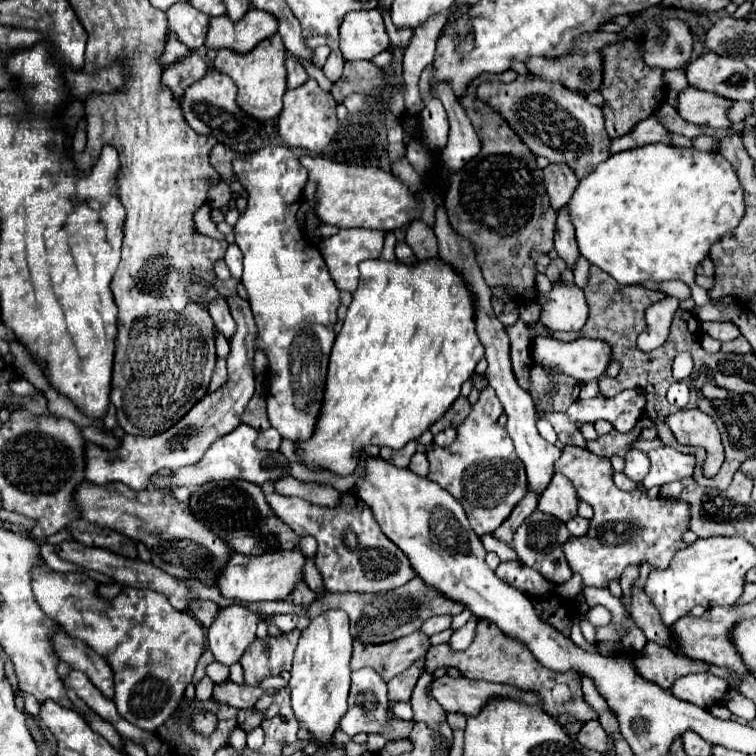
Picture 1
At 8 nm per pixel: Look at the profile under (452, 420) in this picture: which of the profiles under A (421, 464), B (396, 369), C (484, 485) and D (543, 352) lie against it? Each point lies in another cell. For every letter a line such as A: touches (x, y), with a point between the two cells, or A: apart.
A: apart
B: touches (445, 411)
C: touches (465, 417)
D: apart

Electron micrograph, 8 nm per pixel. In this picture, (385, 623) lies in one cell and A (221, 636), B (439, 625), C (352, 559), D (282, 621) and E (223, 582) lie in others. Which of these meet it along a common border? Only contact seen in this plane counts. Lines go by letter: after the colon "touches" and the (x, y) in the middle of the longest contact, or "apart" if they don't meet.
A: touches (254, 609)
B: touches (432, 616)
C: touches (369, 591)
D: touches (285, 613)
E: touches (265, 601)

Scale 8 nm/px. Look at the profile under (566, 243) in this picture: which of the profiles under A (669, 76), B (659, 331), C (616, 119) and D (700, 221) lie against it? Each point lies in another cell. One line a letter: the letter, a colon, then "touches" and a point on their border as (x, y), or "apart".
A: apart
B: apart
C: apart
D: touches (574, 228)

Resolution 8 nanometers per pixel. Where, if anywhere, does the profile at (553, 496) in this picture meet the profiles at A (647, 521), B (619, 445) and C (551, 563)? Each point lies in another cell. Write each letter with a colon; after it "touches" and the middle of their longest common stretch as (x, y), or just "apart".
A: touches (569, 481)
B: apart
C: touches (551, 516)

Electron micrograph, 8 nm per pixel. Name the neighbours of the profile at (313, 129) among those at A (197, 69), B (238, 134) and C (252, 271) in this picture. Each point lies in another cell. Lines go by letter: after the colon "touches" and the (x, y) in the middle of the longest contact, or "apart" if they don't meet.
A: apart
B: apart
C: touches (288, 146)

